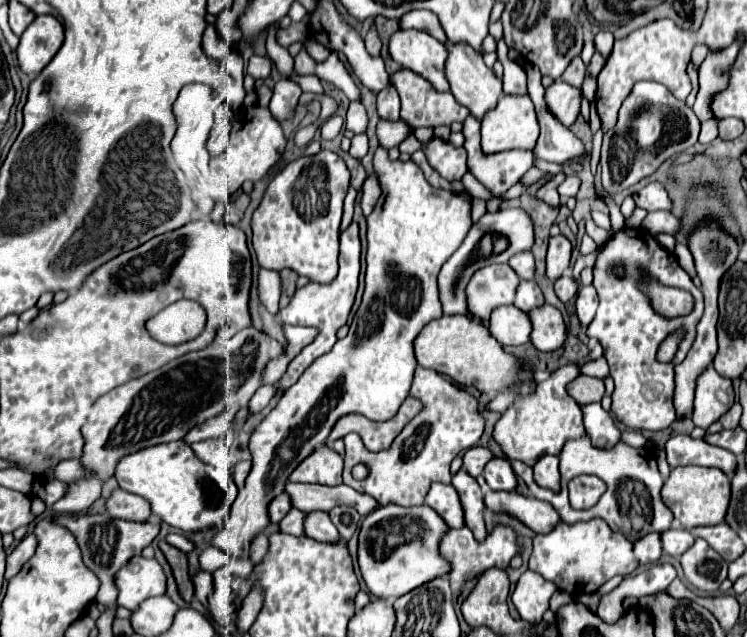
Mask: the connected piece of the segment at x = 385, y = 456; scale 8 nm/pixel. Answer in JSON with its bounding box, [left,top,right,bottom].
[343,366,485,508]

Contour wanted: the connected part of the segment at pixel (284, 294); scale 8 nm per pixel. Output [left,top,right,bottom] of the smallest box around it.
[279,270,295,308]

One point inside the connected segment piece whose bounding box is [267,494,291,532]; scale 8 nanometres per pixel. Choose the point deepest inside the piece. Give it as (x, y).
(278, 507)

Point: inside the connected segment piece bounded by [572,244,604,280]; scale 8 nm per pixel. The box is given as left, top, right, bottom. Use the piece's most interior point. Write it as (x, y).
(582, 261)

